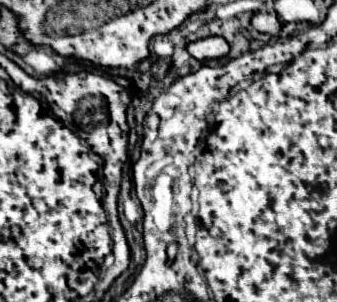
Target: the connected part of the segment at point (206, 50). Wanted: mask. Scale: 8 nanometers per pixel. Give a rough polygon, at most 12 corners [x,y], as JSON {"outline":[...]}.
{"outline":[[205,37],[187,45],[199,59],[219,59],[229,53],[223,37]]}

